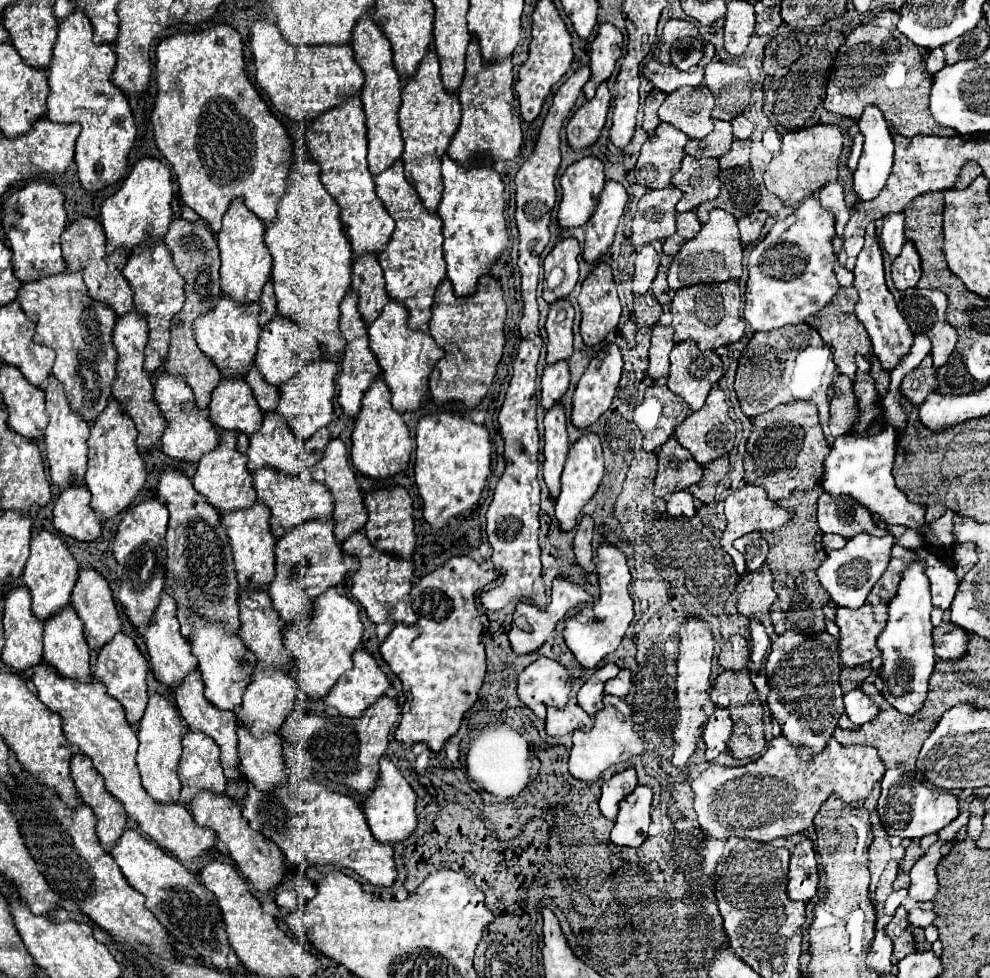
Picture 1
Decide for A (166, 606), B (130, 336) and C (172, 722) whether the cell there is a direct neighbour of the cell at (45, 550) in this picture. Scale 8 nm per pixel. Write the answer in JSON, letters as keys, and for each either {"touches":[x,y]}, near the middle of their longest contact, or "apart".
{"A":"apart","B":"apart","C":"apart"}

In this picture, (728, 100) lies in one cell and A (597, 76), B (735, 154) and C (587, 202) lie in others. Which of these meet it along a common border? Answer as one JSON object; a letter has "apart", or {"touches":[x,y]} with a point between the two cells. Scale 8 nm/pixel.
{"A":"apart","B":"apart","C":"apart"}

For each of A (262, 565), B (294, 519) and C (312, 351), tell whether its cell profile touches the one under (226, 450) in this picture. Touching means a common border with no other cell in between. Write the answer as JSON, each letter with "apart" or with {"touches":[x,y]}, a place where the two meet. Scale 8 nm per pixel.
{"A":{"touches":[240,509]},"B":{"touches":[253,487]},"C":"apart"}

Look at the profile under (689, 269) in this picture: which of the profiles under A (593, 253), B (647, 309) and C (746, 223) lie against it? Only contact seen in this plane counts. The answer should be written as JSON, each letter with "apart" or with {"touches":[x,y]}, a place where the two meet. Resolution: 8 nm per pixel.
{"A":"apart","B":"apart","C":{"touches":[739,234]}}

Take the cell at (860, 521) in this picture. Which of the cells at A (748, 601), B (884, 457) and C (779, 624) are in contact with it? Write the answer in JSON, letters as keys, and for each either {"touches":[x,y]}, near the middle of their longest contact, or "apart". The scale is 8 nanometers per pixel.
{"A":"apart","B":{"touches":[851,499]},"C":{"touches":[816,514]}}

